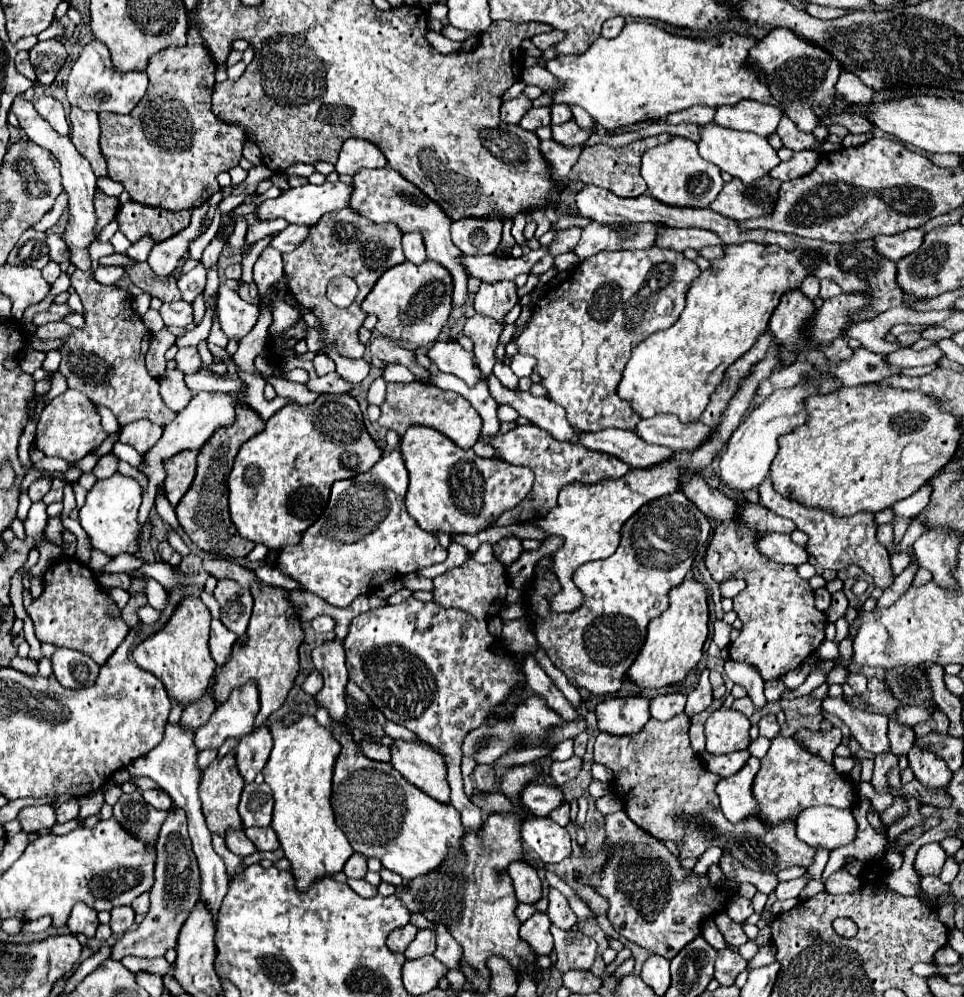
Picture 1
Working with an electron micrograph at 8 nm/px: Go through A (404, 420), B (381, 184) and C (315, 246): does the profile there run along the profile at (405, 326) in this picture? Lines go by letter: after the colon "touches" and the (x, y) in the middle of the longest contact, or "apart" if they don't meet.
A: apart
B: touches (450, 276)
C: touches (374, 285)

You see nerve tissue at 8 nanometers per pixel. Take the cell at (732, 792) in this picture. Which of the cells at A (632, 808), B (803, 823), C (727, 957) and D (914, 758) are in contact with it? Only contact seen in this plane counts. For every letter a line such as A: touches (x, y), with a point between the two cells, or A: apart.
A: touches (721, 808)
B: apart
C: apart
D: apart

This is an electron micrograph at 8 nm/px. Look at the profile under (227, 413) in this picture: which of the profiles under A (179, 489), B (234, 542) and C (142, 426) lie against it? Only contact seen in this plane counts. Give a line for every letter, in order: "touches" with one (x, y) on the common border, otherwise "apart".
A: touches (171, 457)
B: touches (221, 428)
C: touches (156, 442)

